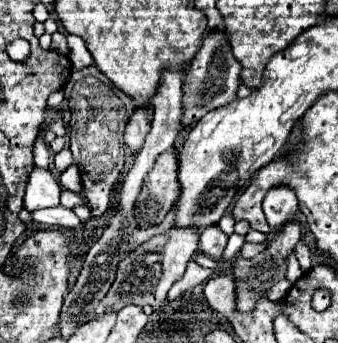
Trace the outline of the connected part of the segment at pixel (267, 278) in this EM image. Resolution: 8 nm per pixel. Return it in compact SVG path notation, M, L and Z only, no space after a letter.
M295 220L295 224L287 224L287 228L283 228L283 232L277 232L267 248L267 252L247 260L241 254L237 254L237 258L233 260L233 276L235 276L235 294L237 294L237 312L241 314L251 314L255 304L267 296L269 286L275 286L279 280L285 278L287 274L287 256L295 250L297 242L301 238L301 228L299 228L299 220Z

